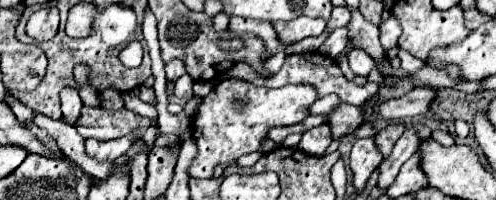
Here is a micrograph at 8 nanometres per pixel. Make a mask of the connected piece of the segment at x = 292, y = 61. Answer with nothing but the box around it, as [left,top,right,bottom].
[217,52,379,106]

